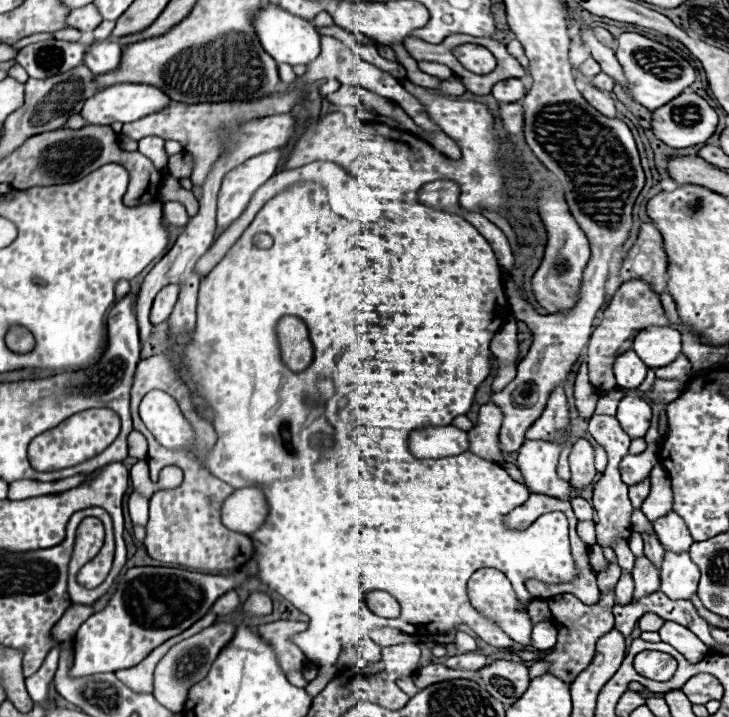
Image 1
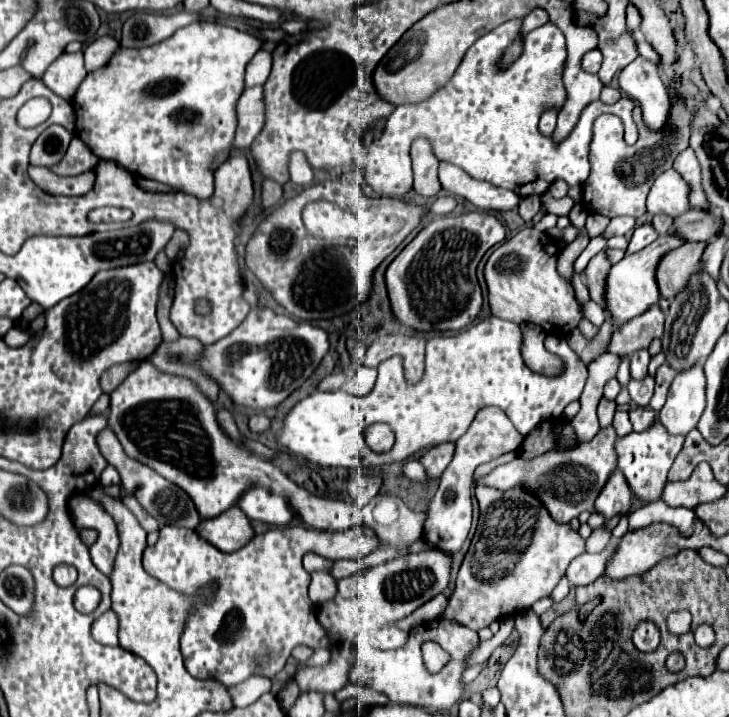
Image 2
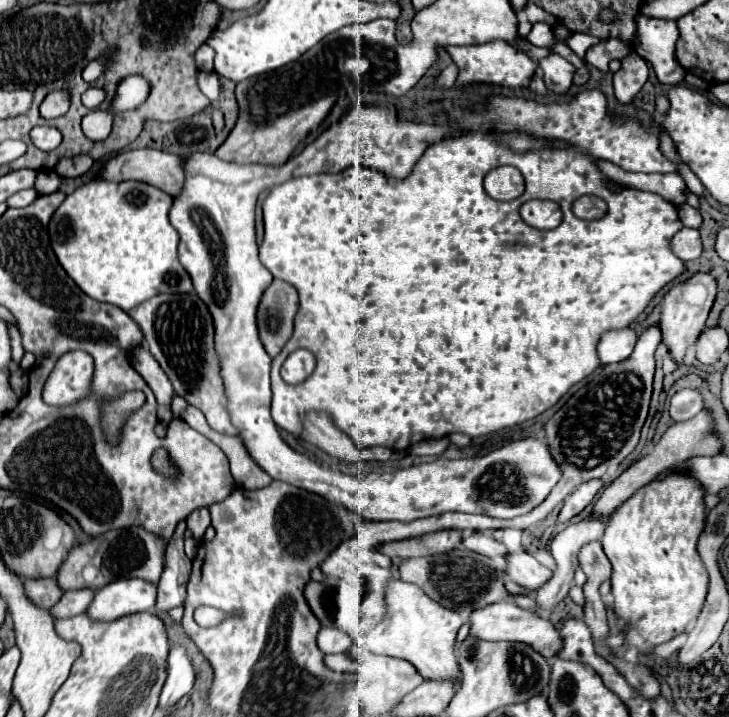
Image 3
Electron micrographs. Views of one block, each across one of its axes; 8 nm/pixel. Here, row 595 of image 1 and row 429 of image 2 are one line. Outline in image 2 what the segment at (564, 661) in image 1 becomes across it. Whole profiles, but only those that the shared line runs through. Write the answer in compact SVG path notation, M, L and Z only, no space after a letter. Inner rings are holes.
M604 428L596 434L596 440L592 444L584 444L584 448L576 448L576 452L566 454L548 454L540 456L540 460L532 460L524 464L520 458L512 460L504 466L494 468L488 476L480 476L474 480L474 484L484 484L500 490L508 490L516 484L524 484L528 490L538 492L542 496L544 506L548 508L550 516L556 518L556 522L570 522L584 510L594 510L594 502L598 494L602 492L604 484L612 476L612 472L618 468L618 456L614 450L616 444L616 432L614 428Z

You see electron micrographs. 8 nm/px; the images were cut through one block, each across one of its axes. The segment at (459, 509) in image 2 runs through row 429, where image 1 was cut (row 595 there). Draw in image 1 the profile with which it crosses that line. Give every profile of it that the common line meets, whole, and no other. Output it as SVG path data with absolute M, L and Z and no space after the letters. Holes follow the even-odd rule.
M482 568L478 572L472 574L472 578L468 580L468 596L470 596L470 602L472 606L482 612L484 616L488 616L490 620L494 620L496 624L500 624L500 628L518 644L522 646L528 646L532 640L530 640L530 632L532 632L532 624L530 624L530 618L526 612L520 610L520 604L516 600L516 594L510 586L510 580L500 572L500 570L494 570L494 568Z

